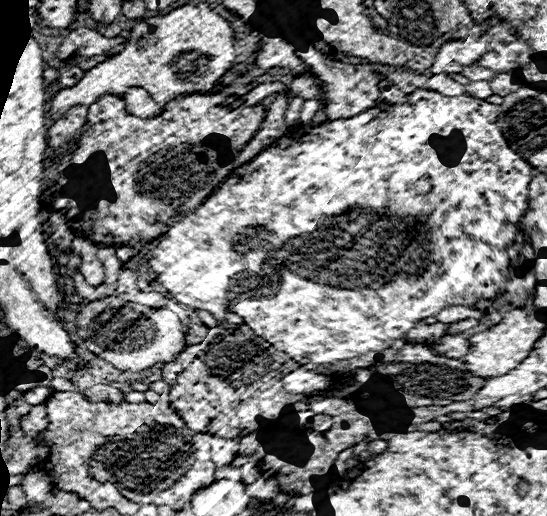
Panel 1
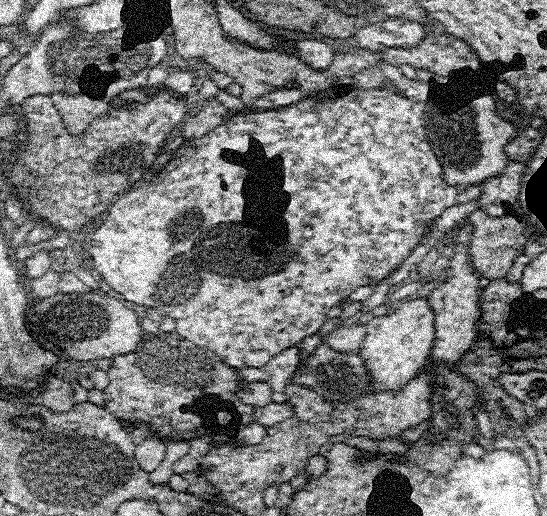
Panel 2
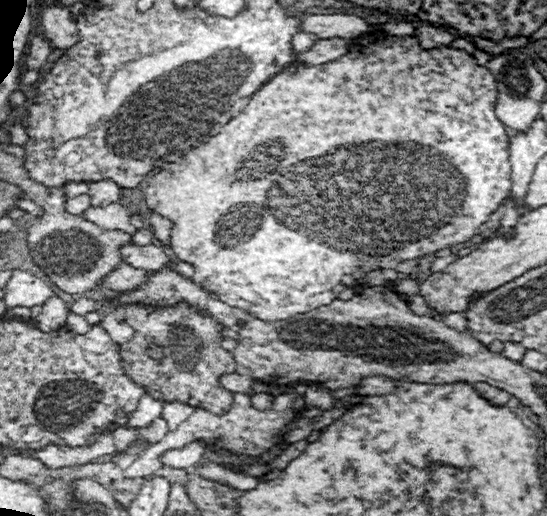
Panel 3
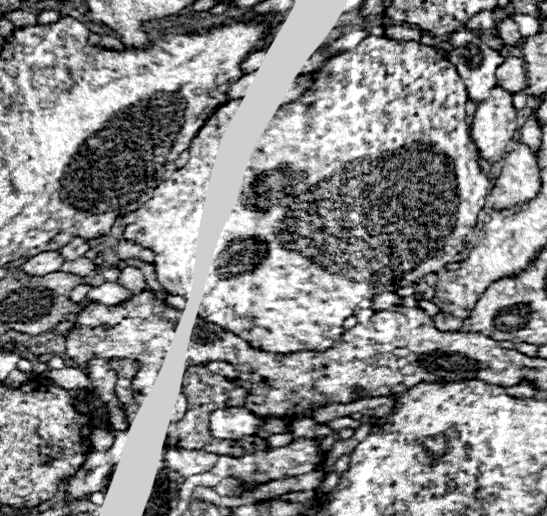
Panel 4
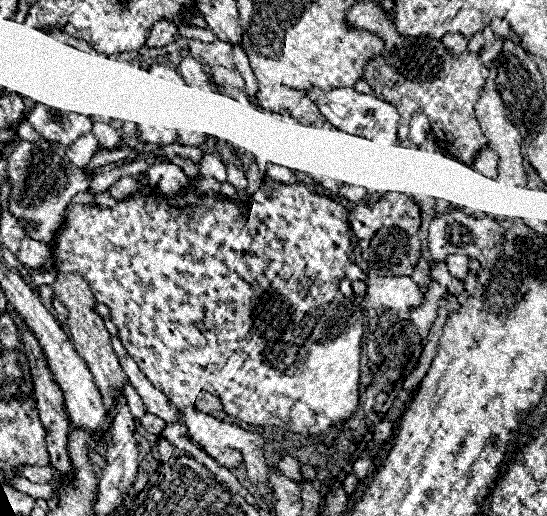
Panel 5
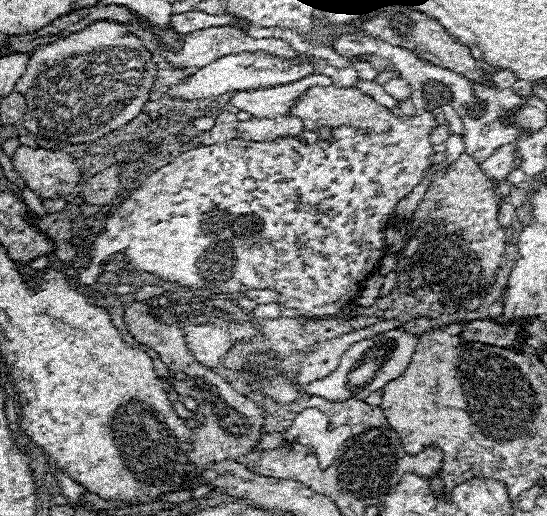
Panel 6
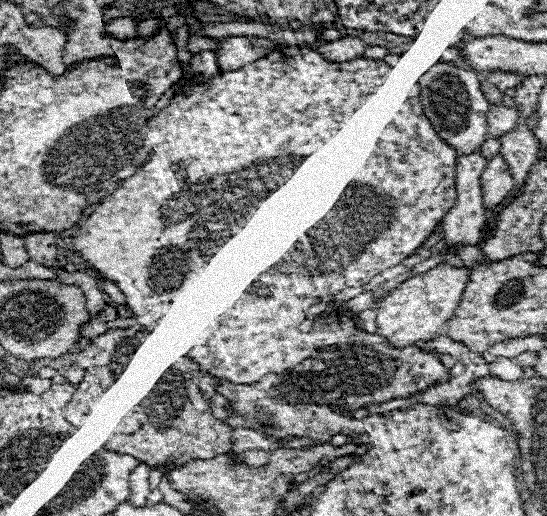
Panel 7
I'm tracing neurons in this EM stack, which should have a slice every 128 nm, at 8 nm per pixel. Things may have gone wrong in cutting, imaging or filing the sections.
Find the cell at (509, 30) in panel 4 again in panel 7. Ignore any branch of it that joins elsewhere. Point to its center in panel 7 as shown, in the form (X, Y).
(502, 80)

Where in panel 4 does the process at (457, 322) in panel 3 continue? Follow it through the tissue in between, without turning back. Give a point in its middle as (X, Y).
(444, 322)

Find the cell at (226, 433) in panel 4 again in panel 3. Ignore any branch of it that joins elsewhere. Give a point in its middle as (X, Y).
(237, 384)

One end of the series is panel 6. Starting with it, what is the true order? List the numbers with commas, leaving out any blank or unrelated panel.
6, 5, 2, 1, 7, 3, 4

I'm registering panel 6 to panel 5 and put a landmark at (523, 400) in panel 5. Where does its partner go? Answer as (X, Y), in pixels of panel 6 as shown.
(29, 390)

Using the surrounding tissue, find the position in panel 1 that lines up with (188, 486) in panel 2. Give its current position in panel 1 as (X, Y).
(260, 472)

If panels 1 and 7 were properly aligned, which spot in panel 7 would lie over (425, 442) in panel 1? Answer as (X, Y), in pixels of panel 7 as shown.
(369, 476)

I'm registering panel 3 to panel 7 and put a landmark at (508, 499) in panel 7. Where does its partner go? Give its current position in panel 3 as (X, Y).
(534, 501)

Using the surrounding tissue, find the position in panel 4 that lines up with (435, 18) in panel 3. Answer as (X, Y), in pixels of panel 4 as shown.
(400, 21)

